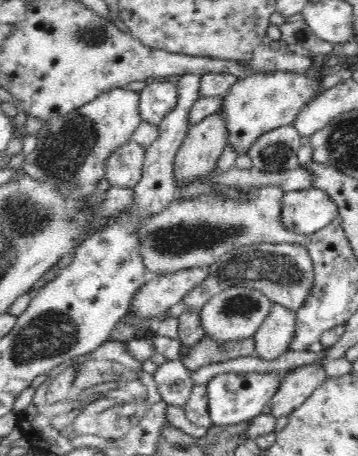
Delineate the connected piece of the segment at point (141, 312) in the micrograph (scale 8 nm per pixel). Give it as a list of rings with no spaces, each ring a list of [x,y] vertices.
[[[193,267],[176,273],[162,275],[145,282],[136,291],[131,302],[131,309],[140,318],[151,318],[182,301],[194,286],[202,283],[207,275],[207,269]]]

